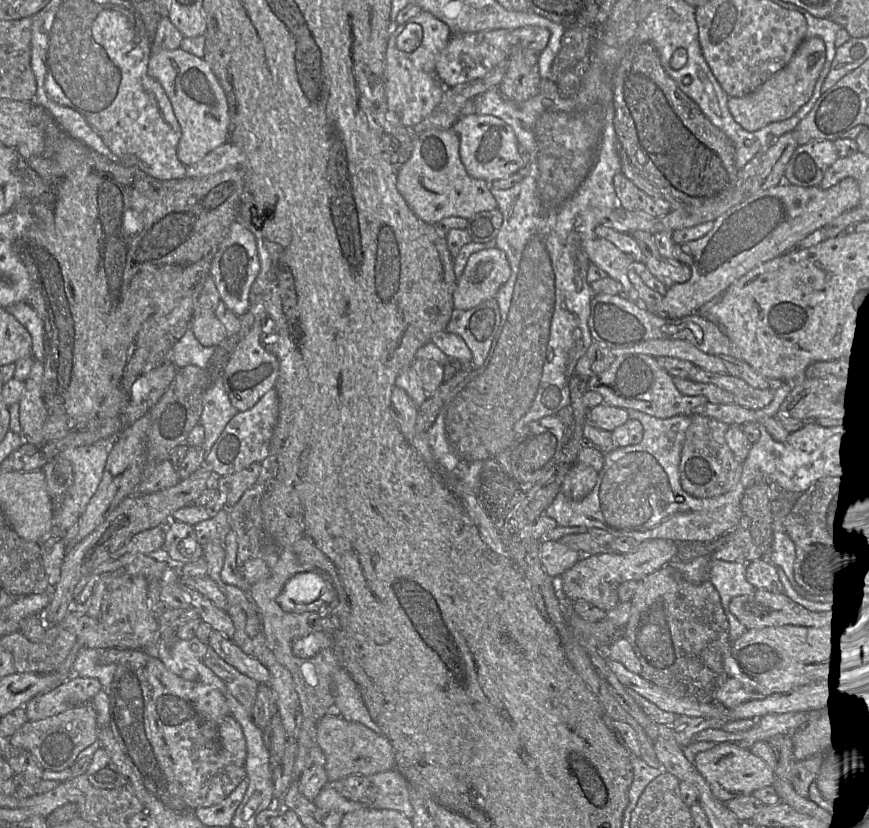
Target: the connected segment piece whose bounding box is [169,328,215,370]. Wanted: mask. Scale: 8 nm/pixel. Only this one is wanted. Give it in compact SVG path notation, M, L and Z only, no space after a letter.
M188 328L183 336L174 344L169 361L181 369L188 365L196 365L206 370L215 347L205 347L199 343L194 333Z

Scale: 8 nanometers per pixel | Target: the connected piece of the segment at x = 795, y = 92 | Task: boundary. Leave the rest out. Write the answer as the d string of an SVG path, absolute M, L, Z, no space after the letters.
M820 37L804 39L790 61L755 91L743 97L729 97L728 107L734 120L747 131L757 131L793 116L811 98L825 56L825 45Z

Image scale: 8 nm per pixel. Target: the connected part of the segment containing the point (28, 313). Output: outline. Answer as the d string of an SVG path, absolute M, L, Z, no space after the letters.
M18 302L6 308L30 334L32 339L32 358L44 361L44 326L36 311L27 302Z

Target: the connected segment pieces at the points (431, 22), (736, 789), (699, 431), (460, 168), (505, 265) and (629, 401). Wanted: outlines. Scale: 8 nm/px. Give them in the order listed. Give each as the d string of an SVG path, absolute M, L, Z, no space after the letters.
M421 11L405 23L420 25L423 36L415 51L402 53L395 47L396 26L392 27L385 59L385 91L389 109L386 118L391 123L400 120L403 126L413 128L433 112L443 97L445 87L436 77L435 64L451 38L451 31L446 23L427 11Z
M718 743L709 750L699 752L694 759L694 765L709 784L713 795L723 803L773 785L776 779L774 770L762 758L749 749L730 743Z
M695 414L686 431L679 464L680 483L687 493L697 498L711 498L725 494L739 482L740 463L725 440L729 424L714 417Z
M453 128L413 133L413 150L398 172L397 189L412 212L431 225L450 217L469 220L481 212L498 209L491 184L467 173L460 158L460 139Z
M495 247L473 254L458 280L454 308L469 310L495 298L510 276L511 267L502 250Z
M647 354L615 357L607 370L588 379L587 388L598 392L608 405L638 410L659 418L681 414L692 415L693 409L708 401L704 395L682 394L676 388L673 377L659 365L656 357Z

